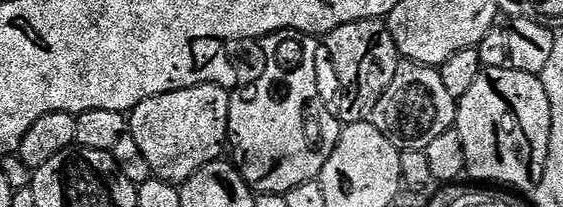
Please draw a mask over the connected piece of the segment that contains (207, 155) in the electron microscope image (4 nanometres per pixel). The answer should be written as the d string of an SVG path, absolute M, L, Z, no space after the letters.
M202 83L189 89L177 89L173 93L161 93L157 97L149 97L141 101L129 115L129 133L133 141L137 141L141 153L145 153L145 161L149 161L152 176L163 179L166 183L182 185L193 173L197 173L205 165L216 162L219 155L229 143L229 105L231 91L226 87L218 87L216 83Z

